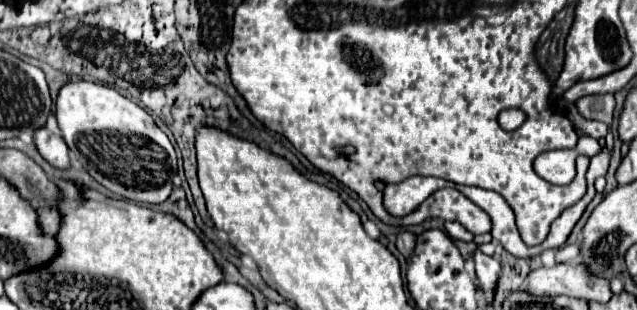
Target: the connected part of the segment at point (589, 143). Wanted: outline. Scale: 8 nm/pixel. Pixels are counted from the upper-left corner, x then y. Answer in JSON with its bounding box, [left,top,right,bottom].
[575,135,601,159]

